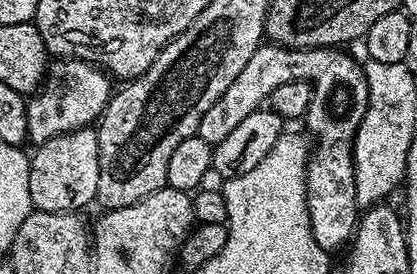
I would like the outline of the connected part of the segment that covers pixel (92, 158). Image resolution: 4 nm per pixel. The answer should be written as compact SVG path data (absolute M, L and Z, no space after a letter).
M84 128L62 134L53 140L42 143L36 150L39 151L30 155L31 167L29 168L29 196L34 209L65 214L82 211L82 206L93 202L99 179L99 136L94 129Z

